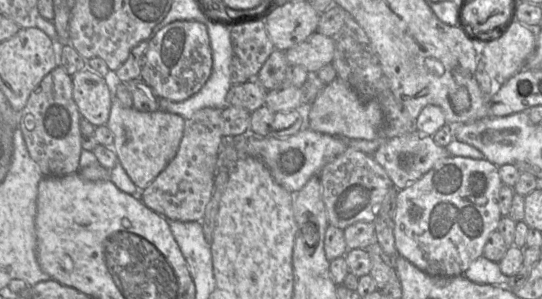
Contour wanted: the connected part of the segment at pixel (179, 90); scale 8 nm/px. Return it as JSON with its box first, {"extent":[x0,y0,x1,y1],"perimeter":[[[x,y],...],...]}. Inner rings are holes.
{"extent":[140,21,212,102],"perimeter":[[[176,21],[159,30],[150,40],[140,78],[159,99],[181,102],[200,91],[212,73],[212,65],[206,25],[197,21]]]}

